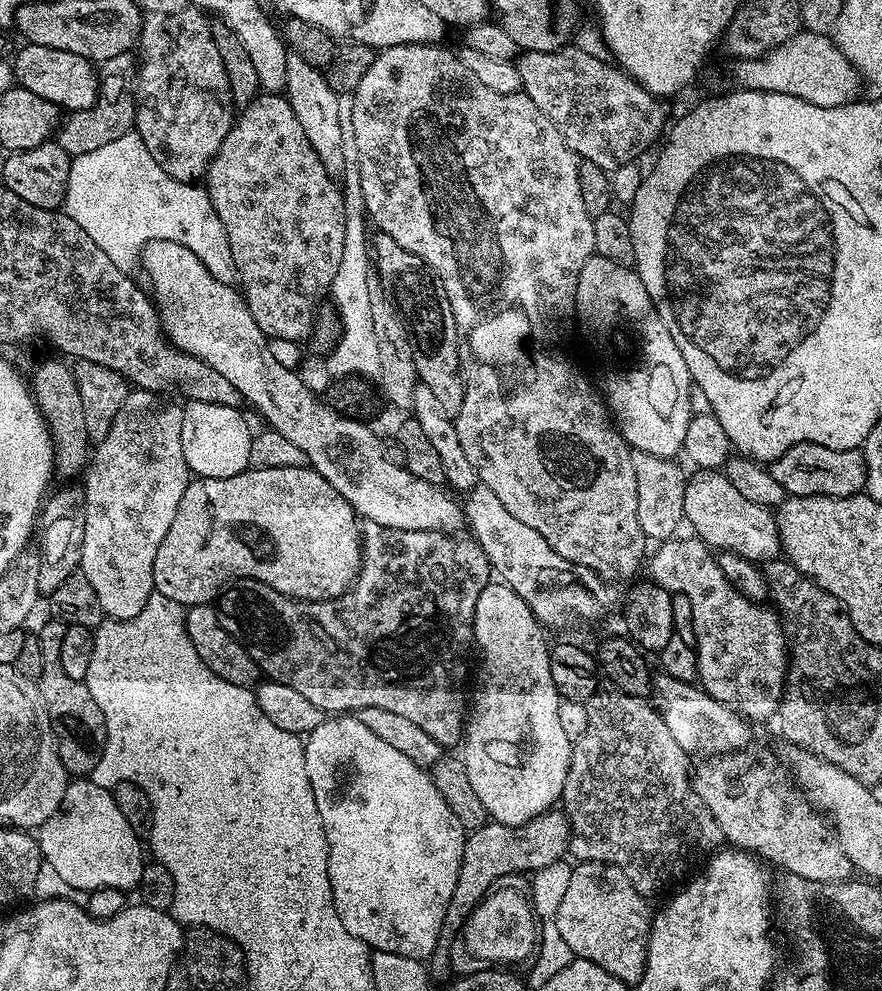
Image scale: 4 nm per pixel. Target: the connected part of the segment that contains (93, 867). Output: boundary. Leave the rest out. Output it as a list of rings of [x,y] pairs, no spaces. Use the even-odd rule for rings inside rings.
[[[76,778],[68,783],[60,809],[40,825],[38,843],[42,860],[54,866],[55,873],[62,881],[79,892],[117,888],[127,893],[139,885],[146,863],[144,852],[140,849],[141,837],[136,836],[134,830],[130,830],[126,818],[118,811],[118,802],[114,802],[111,791],[103,783],[92,778]]]

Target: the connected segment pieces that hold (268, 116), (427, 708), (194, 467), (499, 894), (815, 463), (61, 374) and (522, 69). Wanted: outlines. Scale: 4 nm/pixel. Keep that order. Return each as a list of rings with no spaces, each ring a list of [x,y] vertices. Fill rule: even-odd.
[[[260,94],[251,104],[243,109],[239,117],[233,119],[232,128],[226,134],[222,146],[218,146],[218,154],[210,162],[206,173],[206,187],[210,194],[210,202],[222,222],[230,242],[230,254],[236,267],[239,283],[244,283],[242,295],[248,304],[250,314],[254,314],[254,322],[258,322],[258,330],[262,330],[269,338],[286,338],[304,342],[311,337],[316,326],[316,314],[321,307],[320,295],[331,289],[334,278],[338,274],[338,262],[342,262],[342,246],[346,239],[346,210],[344,209],[344,194],[341,185],[322,166],[318,154],[314,154],[314,146],[310,146],[306,133],[298,122],[298,114],[290,106],[287,95]]]
[[[367,522],[363,525],[360,537],[360,573],[356,581],[340,596],[332,600],[298,600],[284,596],[278,590],[266,586],[257,580],[238,580],[225,587],[215,605],[216,617],[222,627],[236,639],[241,646],[254,658],[261,673],[274,682],[282,682],[282,686],[291,686],[298,690],[308,701],[314,702],[326,714],[354,714],[366,706],[378,706],[378,710],[391,710],[393,714],[407,718],[430,734],[441,749],[452,750],[464,739],[466,723],[466,700],[464,704],[464,679],[468,676],[468,651],[473,651],[474,610],[478,606],[478,594],[490,583],[490,565],[486,554],[476,541],[460,534],[445,534],[441,531],[426,530],[394,530],[390,526],[378,526],[378,522]]]
[[[189,400],[182,411],[182,454],[186,454],[189,473],[197,477],[230,478],[249,468],[250,442],[254,432],[248,429],[248,420],[240,408]]]
[[[504,886],[488,892],[466,918],[460,933],[457,934],[457,940],[452,944],[453,969],[460,970],[459,968],[464,964],[464,956],[472,966],[516,966],[519,960],[527,961],[533,955],[538,944],[538,928],[534,923],[534,909],[529,897],[525,893],[523,896],[522,893],[515,892],[512,888],[502,887]]]
[[[802,442],[790,446],[790,450],[771,461],[767,469],[788,496],[846,498],[861,495],[866,489],[866,458],[860,448],[834,450],[814,442]]]
[[[60,360],[42,361],[33,370],[32,380],[30,376],[30,387],[36,404],[40,407],[40,413],[48,423],[48,432],[52,435],[52,466],[55,475],[64,479],[61,481],[72,482],[75,481],[72,479],[76,475],[79,477],[90,463],[90,441],[86,434],[86,414],[82,414],[82,398],[78,394],[76,373],[71,363]]]
[[[573,46],[553,52],[524,52],[515,66],[522,91],[558,126],[573,152],[581,161],[593,163],[609,174],[619,165],[639,161],[639,156],[661,139],[669,123],[663,99],[653,96],[615,63],[593,58]]]

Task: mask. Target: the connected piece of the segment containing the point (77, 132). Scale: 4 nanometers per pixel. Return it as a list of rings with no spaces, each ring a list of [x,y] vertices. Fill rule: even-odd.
[[[123,52],[118,54],[118,58],[110,58],[99,65],[100,89],[94,106],[71,113],[58,128],[58,143],[69,156],[90,154],[90,150],[98,150],[98,146],[106,146],[106,142],[114,142],[114,138],[122,138],[122,134],[133,131],[136,123],[136,102],[130,98],[130,81],[137,67],[132,52]]]

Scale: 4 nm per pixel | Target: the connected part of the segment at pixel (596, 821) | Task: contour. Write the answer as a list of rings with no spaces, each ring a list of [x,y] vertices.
[[[611,686],[604,687],[597,690],[588,699],[588,703],[585,704],[588,721],[586,732],[572,746],[570,770],[566,774],[564,795],[562,797],[562,811],[568,817],[568,824],[571,828],[568,852],[572,856],[573,854],[576,855],[577,857],[575,859],[580,862],[613,864],[628,876],[636,890],[643,892],[645,897],[652,898],[655,892],[660,892],[663,888],[670,887],[675,880],[681,879],[680,881],[683,881],[693,871],[693,869],[691,870],[692,863],[695,860],[701,859],[700,861],[703,861],[705,858],[711,857],[725,843],[725,839],[722,830],[718,826],[718,822],[713,818],[705,804],[700,801],[696,791],[692,789],[690,764],[688,768],[688,760],[690,761],[689,753],[684,752],[682,746],[678,746],[678,741],[670,734],[670,729],[666,726],[666,722],[661,718],[659,712],[656,711],[651,703],[648,703],[639,696],[628,696],[624,692],[619,692],[617,688]]]

